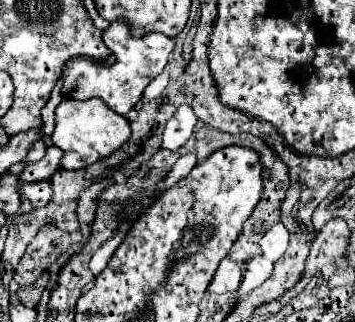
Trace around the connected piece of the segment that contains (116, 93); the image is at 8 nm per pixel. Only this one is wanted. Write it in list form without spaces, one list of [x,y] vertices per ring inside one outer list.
[[[115,20],[109,24],[109,28],[103,32],[105,46],[115,52],[117,60],[113,66],[97,66],[93,62],[87,62],[83,58],[75,58],[65,64],[65,82],[63,82],[63,94],[73,100],[89,100],[89,98],[101,98],[111,110],[115,110],[121,116],[127,116],[135,104],[141,100],[143,90],[147,84],[163,72],[167,66],[169,54],[173,50],[171,38],[159,34],[159,32],[147,32],[143,38],[135,38],[131,34],[131,26],[125,20]]]

